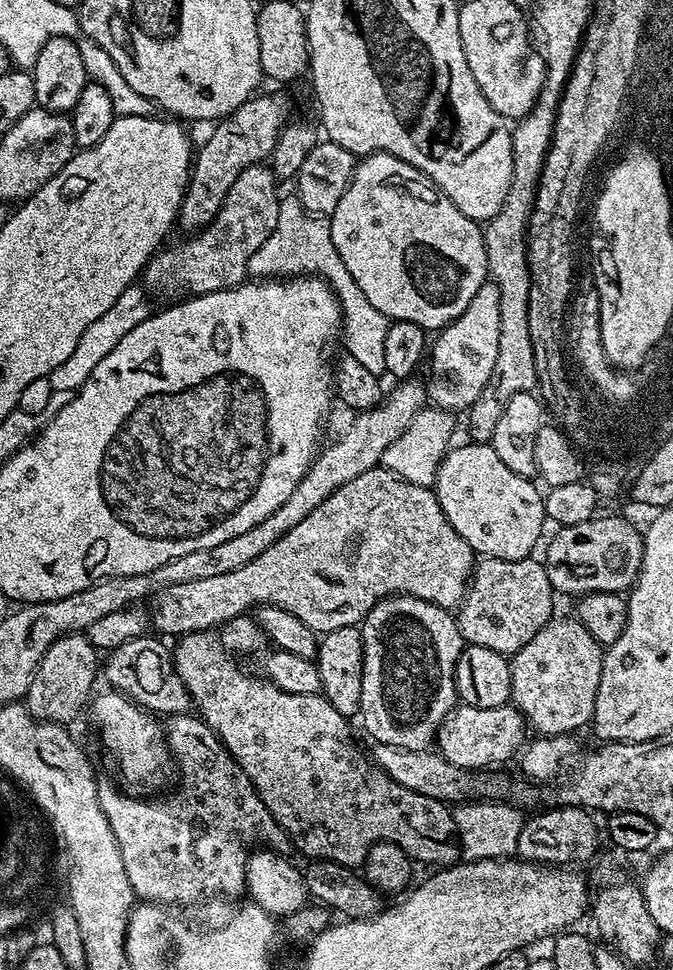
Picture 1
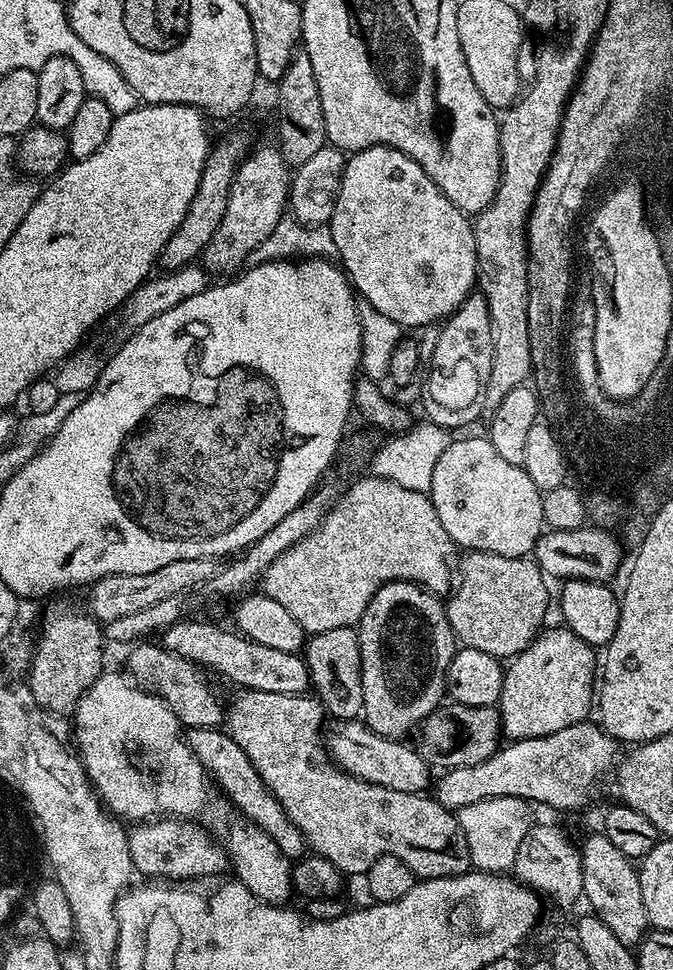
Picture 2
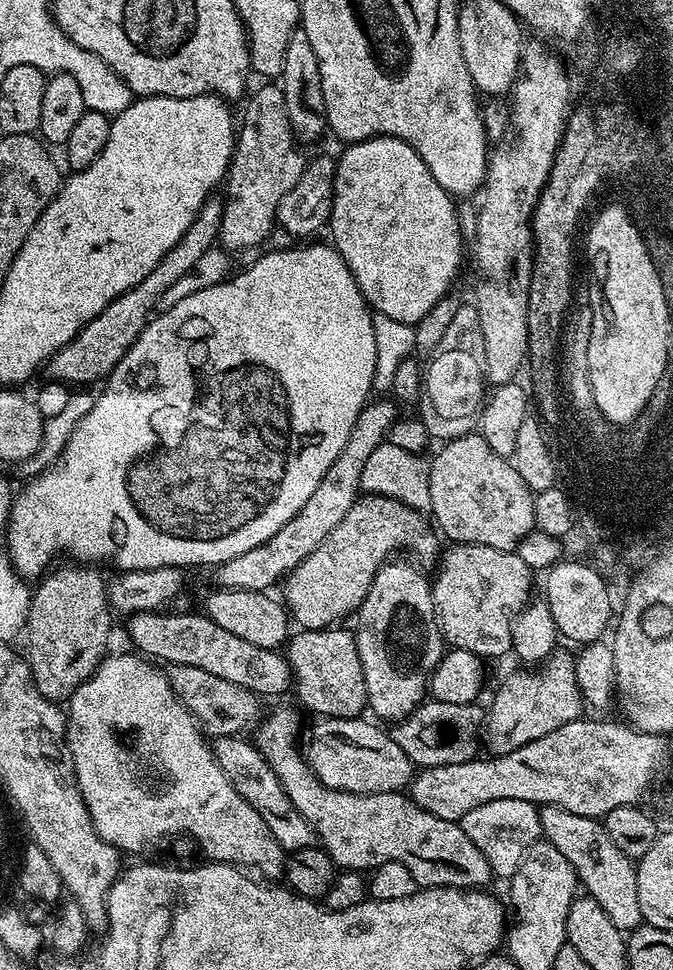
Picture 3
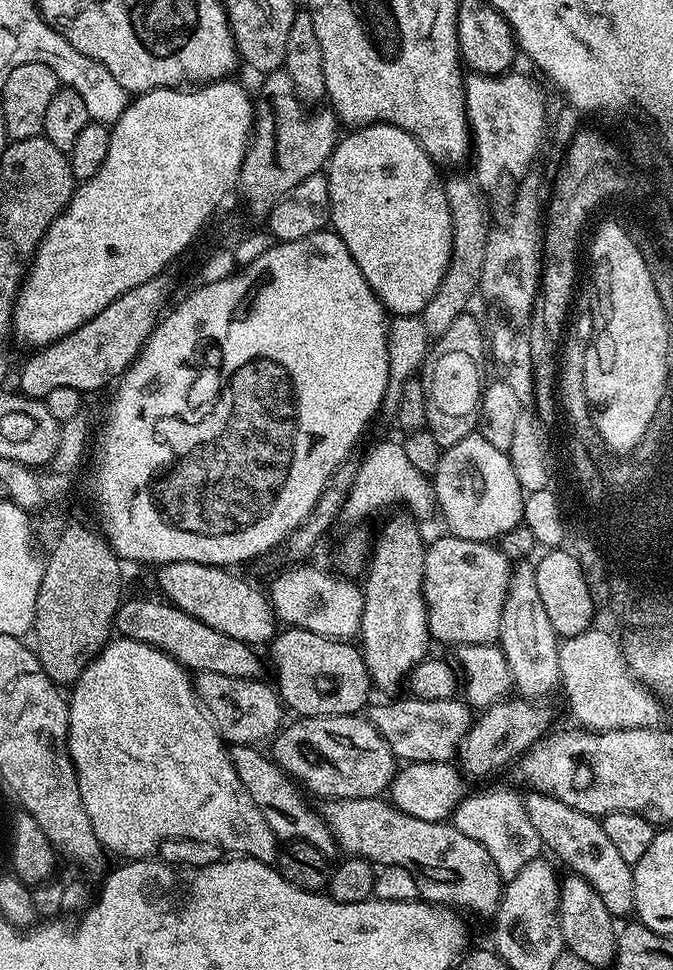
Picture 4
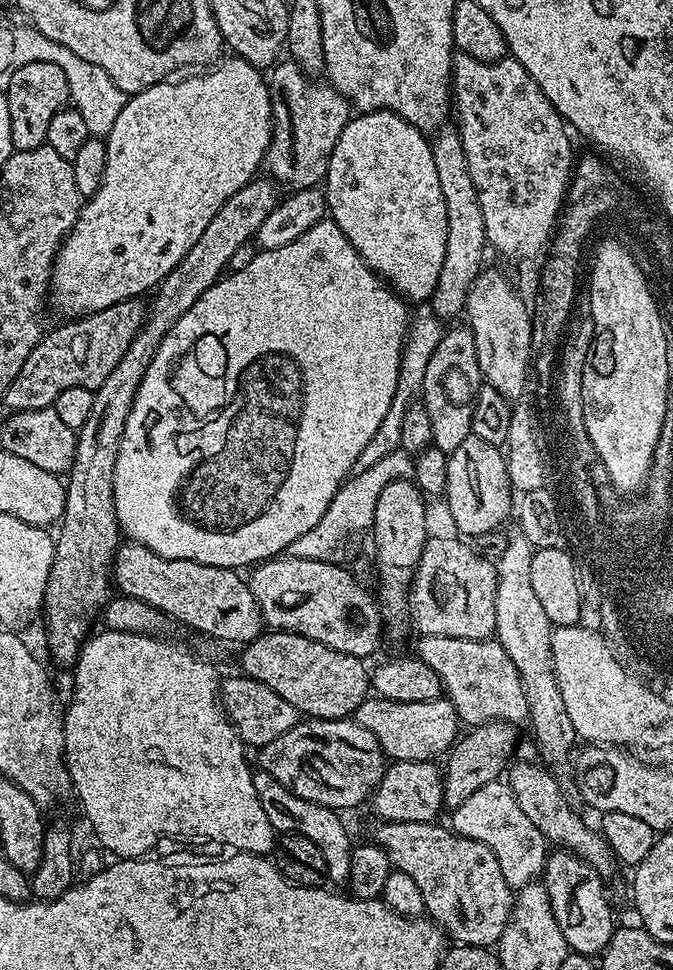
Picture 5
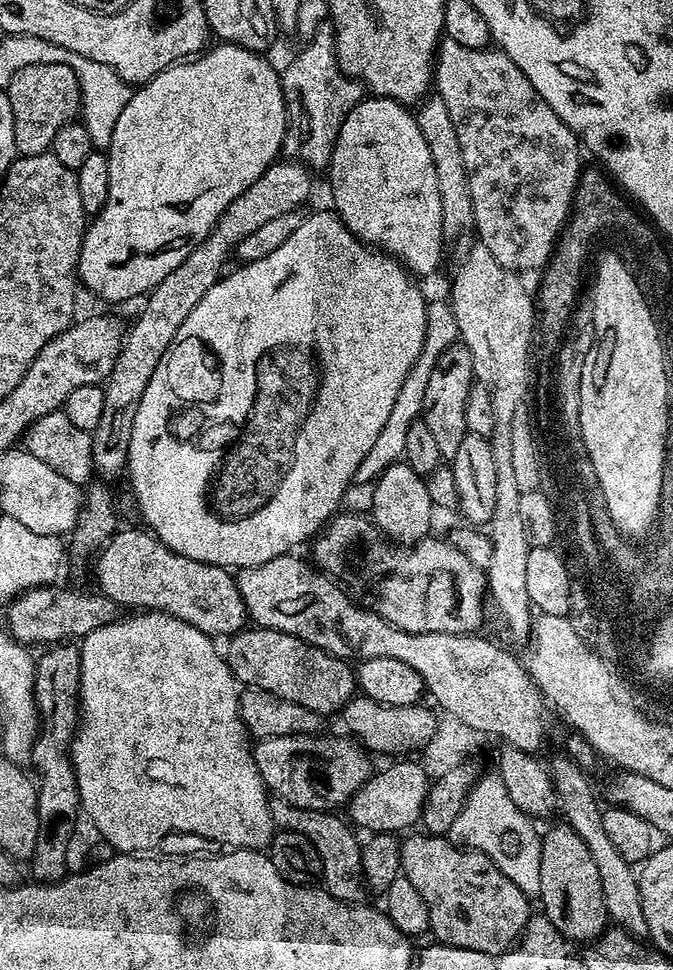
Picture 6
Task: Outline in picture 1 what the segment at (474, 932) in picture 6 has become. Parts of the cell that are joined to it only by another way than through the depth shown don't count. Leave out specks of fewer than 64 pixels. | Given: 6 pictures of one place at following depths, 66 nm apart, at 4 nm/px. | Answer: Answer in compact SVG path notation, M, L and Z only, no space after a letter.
M245 614L223 625L221 632L189 632L179 637L175 641L176 648L174 644L172 663L191 694L193 705L200 707L200 719L211 726L238 766L242 766L246 778L250 778L254 790L258 790L262 802L266 802L266 810L274 814L278 826L292 838L295 851L305 852L312 860L338 862L356 870L363 865L370 846L385 840L406 850L406 854L419 863L420 860L424 864L436 864L432 866L457 863L461 854L459 843L454 842L456 823L445 801L426 798L414 790L406 790L406 786L398 786L398 782L376 767L365 753L364 757L352 741L349 717L338 714L324 695L290 694L263 675L251 676L236 665L228 648L248 652L259 640L262 640L259 624Z

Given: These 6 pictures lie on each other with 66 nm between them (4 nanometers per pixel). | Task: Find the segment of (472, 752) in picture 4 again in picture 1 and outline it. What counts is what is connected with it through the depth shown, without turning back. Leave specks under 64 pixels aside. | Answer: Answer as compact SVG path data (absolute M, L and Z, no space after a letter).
M553 618L526 642L526 646L522 646L522 650L510 657L511 703L524 715L533 733L566 736L591 725L605 651L605 645L598 643L579 620Z

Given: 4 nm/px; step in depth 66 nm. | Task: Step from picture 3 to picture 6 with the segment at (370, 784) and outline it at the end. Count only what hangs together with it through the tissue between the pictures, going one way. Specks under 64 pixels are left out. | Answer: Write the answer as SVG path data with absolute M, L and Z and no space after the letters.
M324 735L266 736L253 747L258 774L273 797L303 808L336 810L373 775L373 757L351 735Z

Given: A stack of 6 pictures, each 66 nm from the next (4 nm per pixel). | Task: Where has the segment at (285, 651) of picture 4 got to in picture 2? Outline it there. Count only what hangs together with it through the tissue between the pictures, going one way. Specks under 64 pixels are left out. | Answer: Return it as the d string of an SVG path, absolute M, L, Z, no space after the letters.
M335 628L309 635L302 655L312 679L311 691L323 704L325 713L336 720L357 719L364 711L360 638L357 629Z

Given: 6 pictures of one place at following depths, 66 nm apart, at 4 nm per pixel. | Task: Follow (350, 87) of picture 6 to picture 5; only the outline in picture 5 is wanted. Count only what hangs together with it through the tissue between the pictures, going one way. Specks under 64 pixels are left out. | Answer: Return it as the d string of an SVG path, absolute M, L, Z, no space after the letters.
M291 58L281 59L267 77L272 96L272 141L264 155L266 172L268 168L269 177L293 180L293 185L302 188L314 188L323 181L330 154L334 154L334 146L350 119L347 98L331 84L316 80Z

